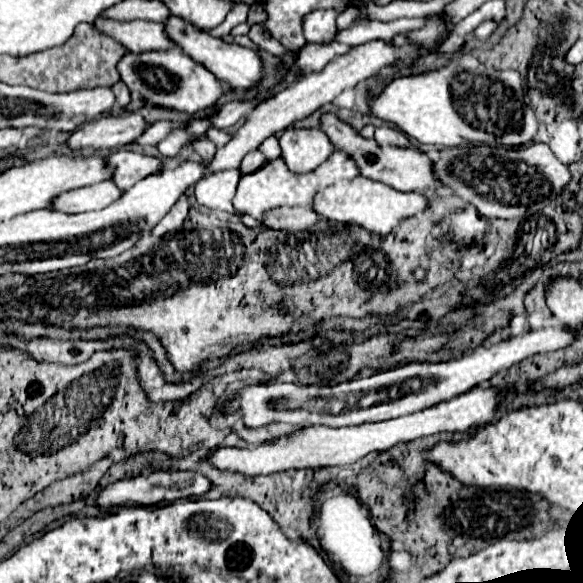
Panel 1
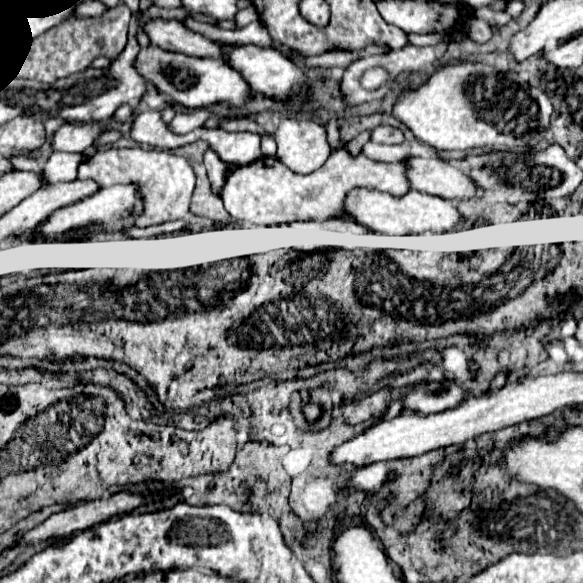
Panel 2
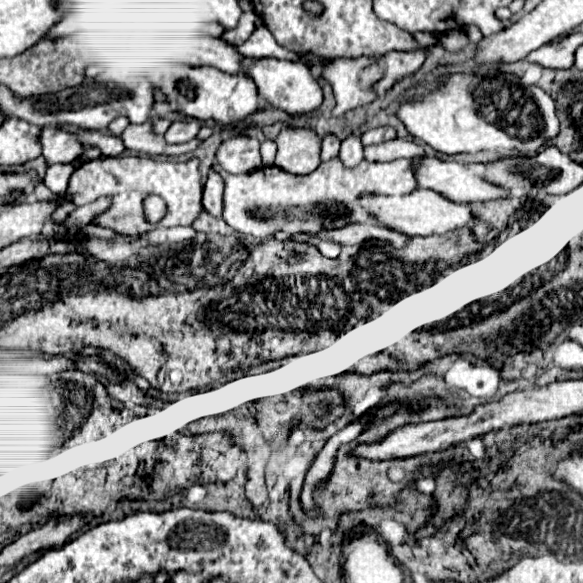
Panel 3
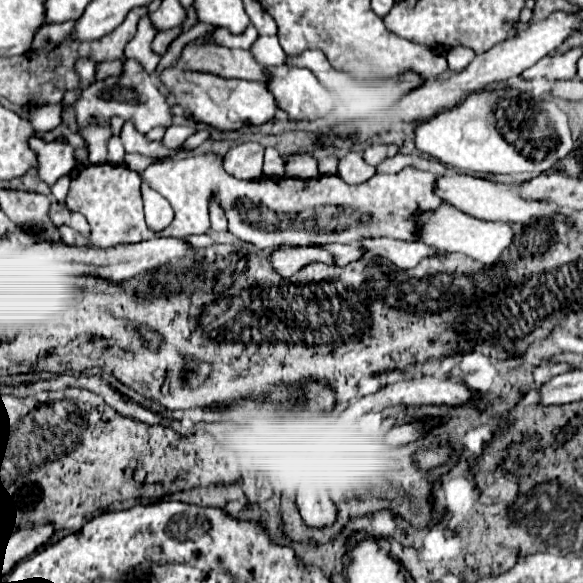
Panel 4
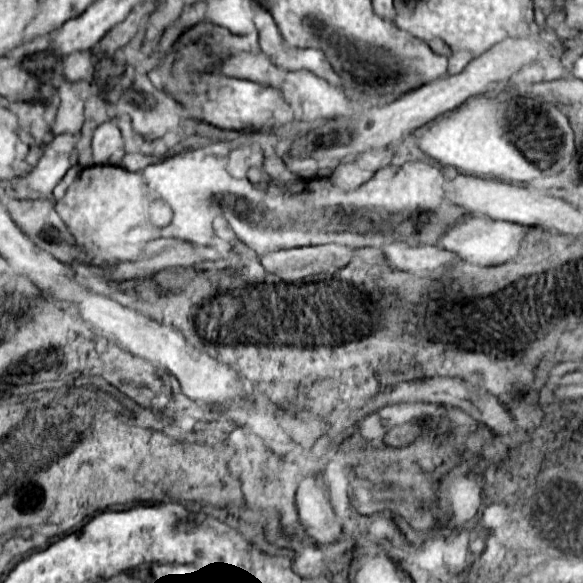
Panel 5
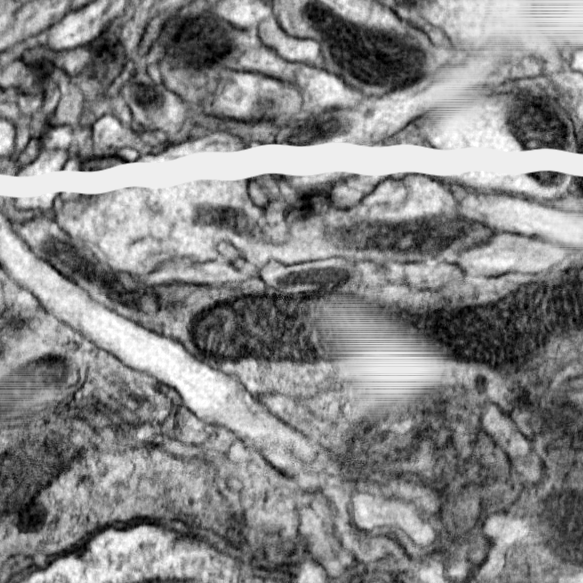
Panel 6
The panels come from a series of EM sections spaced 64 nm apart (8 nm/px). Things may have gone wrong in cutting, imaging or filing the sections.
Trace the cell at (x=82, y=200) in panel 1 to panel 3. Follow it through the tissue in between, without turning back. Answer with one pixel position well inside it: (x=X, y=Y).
(x=26, y=220)

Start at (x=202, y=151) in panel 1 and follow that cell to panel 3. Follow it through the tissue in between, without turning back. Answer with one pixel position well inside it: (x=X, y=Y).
(x=213, y=191)

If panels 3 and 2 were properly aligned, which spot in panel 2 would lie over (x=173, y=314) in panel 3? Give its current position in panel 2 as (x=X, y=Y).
(x=179, y=339)

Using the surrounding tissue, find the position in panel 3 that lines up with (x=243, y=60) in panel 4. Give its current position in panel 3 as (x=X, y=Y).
(x=242, y=57)

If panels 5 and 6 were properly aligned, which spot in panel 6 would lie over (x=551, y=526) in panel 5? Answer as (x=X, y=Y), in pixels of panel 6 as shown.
(x=551, y=535)

